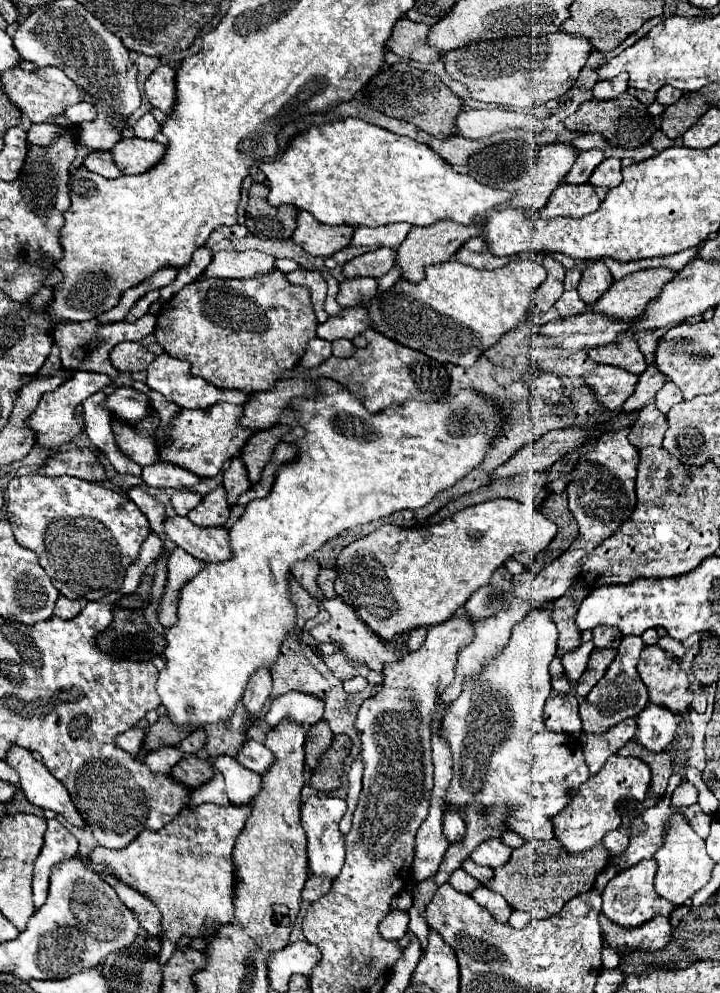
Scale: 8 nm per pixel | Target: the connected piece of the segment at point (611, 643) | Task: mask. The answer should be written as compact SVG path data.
M598 626L593 629L593 641L599 648L617 649L621 638L621 633L614 627Z

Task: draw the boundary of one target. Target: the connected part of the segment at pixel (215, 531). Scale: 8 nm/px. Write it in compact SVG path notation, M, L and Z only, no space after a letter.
M167 517L163 521L165 537L189 555L201 561L223 561L231 557L227 543L227 529L197 527L187 517Z

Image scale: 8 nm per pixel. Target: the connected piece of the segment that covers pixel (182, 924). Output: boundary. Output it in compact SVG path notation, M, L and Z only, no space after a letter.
M203 803L195 809L183 809L171 823L155 833L143 831L123 849L91 849L87 857L91 867L103 867L105 875L119 879L137 893L145 895L159 909L163 925L163 949L159 955L161 965L175 951L175 941L179 935L203 937L205 933L213 933L217 925L233 919L231 851L247 817L247 805L219 807L213 803Z

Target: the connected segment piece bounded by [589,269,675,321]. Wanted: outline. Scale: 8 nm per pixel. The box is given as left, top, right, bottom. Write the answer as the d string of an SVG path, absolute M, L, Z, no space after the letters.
M641 269L635 271L613 285L601 295L601 299L589 307L589 311L613 319L631 321L639 311L643 311L643 303L647 299L655 299L663 289L663 283L671 281L675 271L671 269Z

